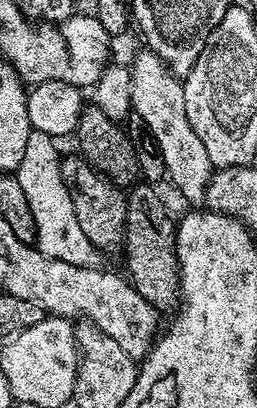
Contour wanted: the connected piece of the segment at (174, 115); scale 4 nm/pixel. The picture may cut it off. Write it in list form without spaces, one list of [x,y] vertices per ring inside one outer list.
[[[141,50],[136,57],[133,58],[132,64],[130,63],[130,71],[132,74],[132,107],[134,109],[135,115],[141,116],[144,120],[144,127],[151,134],[151,136],[156,139],[156,144],[160,148],[160,153],[164,159],[164,170],[167,179],[170,181],[172,179],[172,184],[185,196],[186,199],[192,203],[192,206],[200,206],[205,203],[206,197],[208,195],[208,184],[212,181],[213,166],[210,162],[210,154],[206,154],[206,146],[202,146],[201,140],[198,138],[198,134],[194,134],[194,126],[190,126],[190,118],[186,118],[186,98],[184,97],[184,85],[181,83],[177,77],[172,75],[172,71],[168,68],[167,64],[162,62],[162,58],[158,58],[158,54],[149,52],[147,50]]]

